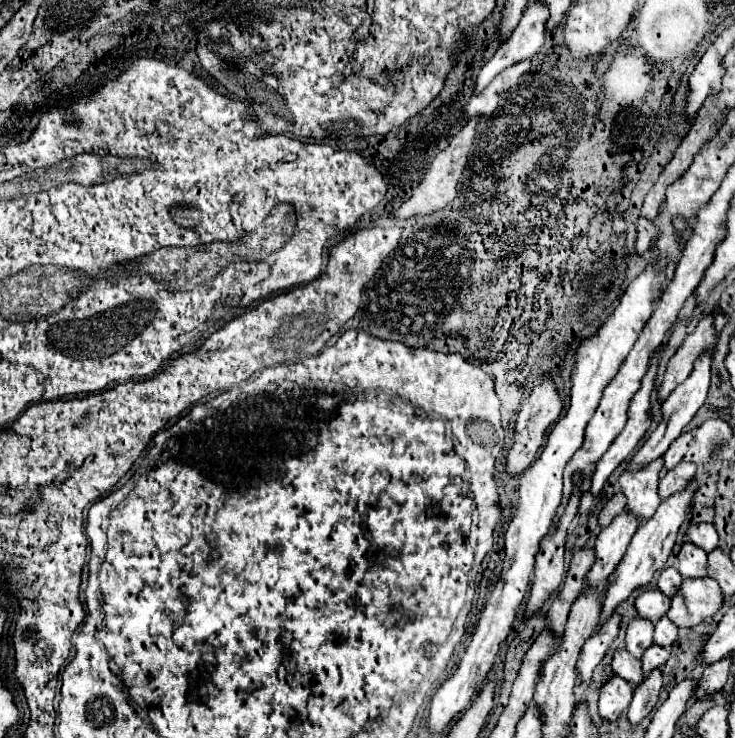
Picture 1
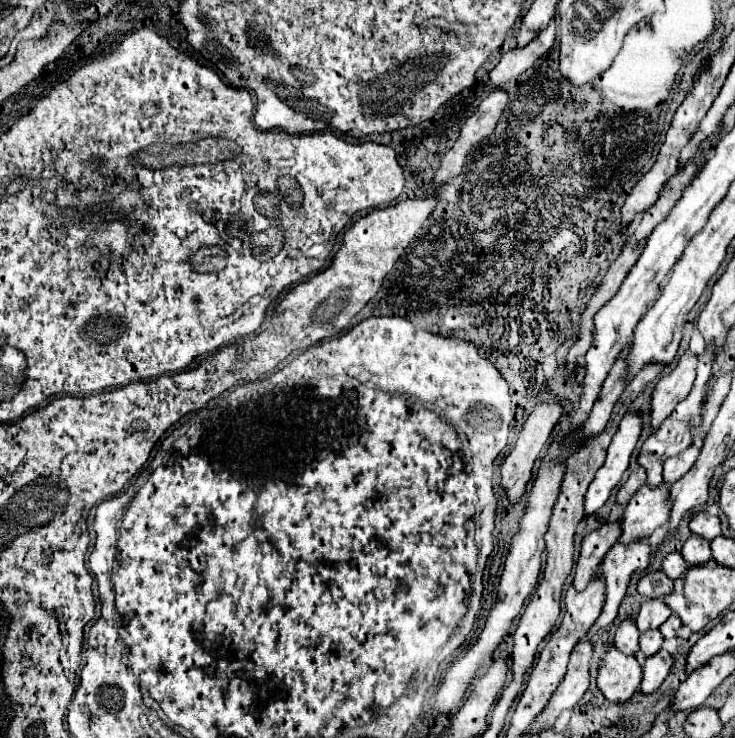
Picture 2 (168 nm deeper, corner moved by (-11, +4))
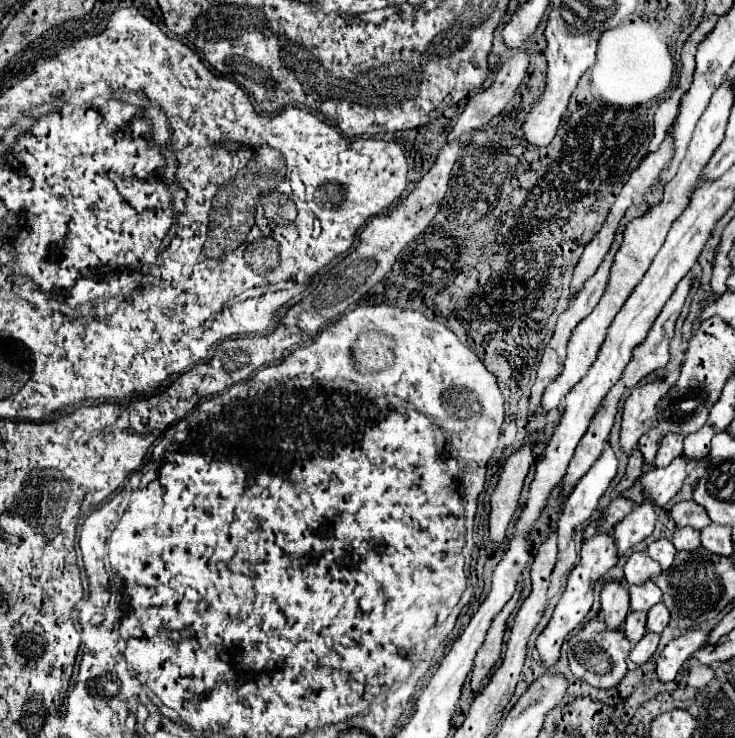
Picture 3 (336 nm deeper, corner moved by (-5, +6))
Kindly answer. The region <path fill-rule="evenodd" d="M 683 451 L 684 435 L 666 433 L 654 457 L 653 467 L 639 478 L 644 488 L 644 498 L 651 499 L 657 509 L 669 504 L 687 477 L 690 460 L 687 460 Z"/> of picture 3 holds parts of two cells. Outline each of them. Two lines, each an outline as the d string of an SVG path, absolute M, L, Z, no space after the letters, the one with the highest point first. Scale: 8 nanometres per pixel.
M666 433L654 457L653 467L668 467L673 459L683 454L683 451L684 435L680 433Z
M682 454L673 459L668 467L651 467L648 472L643 472L639 479L644 488L644 498L651 499L657 509L665 508L681 490L689 462Z

